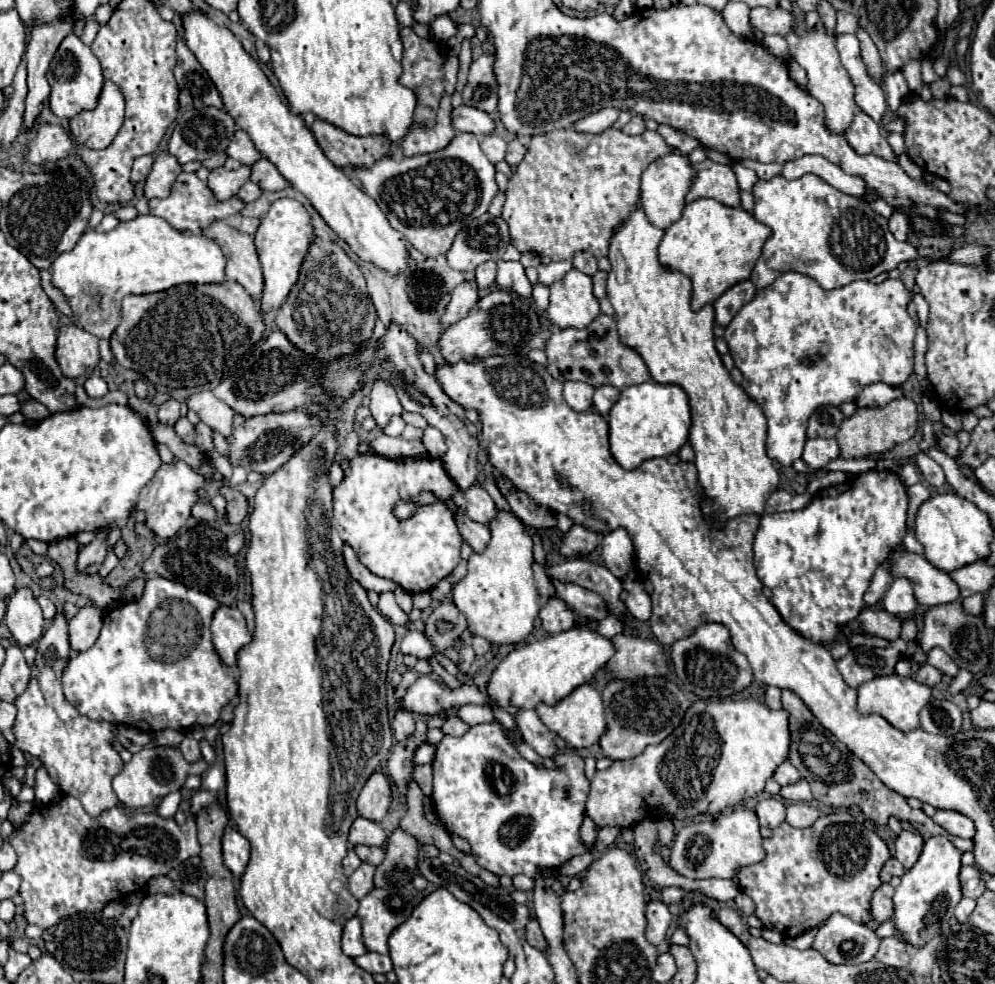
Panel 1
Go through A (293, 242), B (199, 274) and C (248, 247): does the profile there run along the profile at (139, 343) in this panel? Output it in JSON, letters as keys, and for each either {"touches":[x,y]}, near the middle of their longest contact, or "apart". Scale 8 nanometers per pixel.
{"A":{"touches":[259,311]},"B":{"touches":[158,291]},"C":{"touches":[244,289]}}

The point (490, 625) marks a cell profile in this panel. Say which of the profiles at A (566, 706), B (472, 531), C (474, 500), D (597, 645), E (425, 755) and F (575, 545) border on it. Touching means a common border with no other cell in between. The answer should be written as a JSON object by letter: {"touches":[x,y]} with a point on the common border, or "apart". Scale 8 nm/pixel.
{"A":"apart","B":{"touches":[488,542]},"C":{"touches":[494,517]},"D":{"touches":[519,643]},"E":"apart","F":"apart"}

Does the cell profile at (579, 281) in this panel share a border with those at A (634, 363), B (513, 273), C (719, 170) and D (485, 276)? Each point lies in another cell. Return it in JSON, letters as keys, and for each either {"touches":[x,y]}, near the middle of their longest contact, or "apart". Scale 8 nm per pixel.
{"A":{"touches":[583,327]},"B":"apart","C":"apart","D":"apart"}

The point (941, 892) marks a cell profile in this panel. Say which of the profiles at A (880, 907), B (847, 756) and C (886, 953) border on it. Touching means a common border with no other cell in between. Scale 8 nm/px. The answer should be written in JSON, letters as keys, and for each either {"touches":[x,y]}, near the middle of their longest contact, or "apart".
{"A":{"touches":[892,904]},"B":{"touches":[948,839]},"C":{"touches":[907,943]}}

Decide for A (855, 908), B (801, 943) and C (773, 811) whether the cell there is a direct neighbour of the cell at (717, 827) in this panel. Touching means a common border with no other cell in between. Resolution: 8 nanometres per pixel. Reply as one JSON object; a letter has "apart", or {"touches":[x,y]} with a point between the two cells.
{"A":{"touches":[755,863]},"B":"apart","C":{"touches":[756,816]}}

